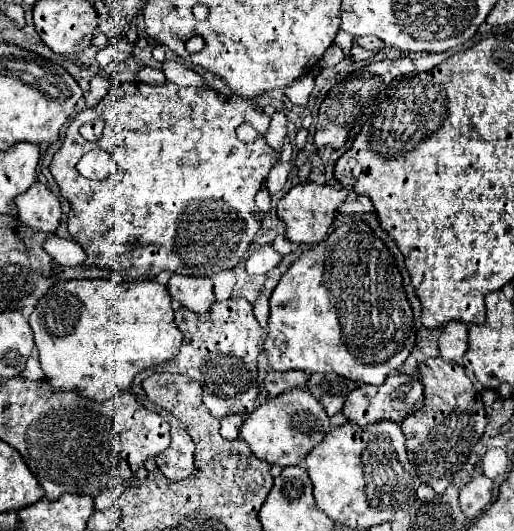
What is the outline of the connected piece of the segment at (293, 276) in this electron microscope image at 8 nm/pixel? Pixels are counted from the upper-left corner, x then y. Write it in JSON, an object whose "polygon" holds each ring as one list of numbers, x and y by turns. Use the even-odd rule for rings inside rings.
{"polygon":[[353,221,349,225,337,227,333,233,329,233,325,241,307,249,289,267,283,279,279,279,277,287,271,293,269,303,271,303,271,317,269,317,269,333,265,339,265,353,269,365,275,371,297,369,305,373,335,373,355,383,381,385,387,375,403,367,409,355,407,351,411,351,415,345,413,311,403,291,401,273,395,267,393,255,387,251,385,243,363,221,359,223],[371,297,375,297,373,317,369,307]]}

